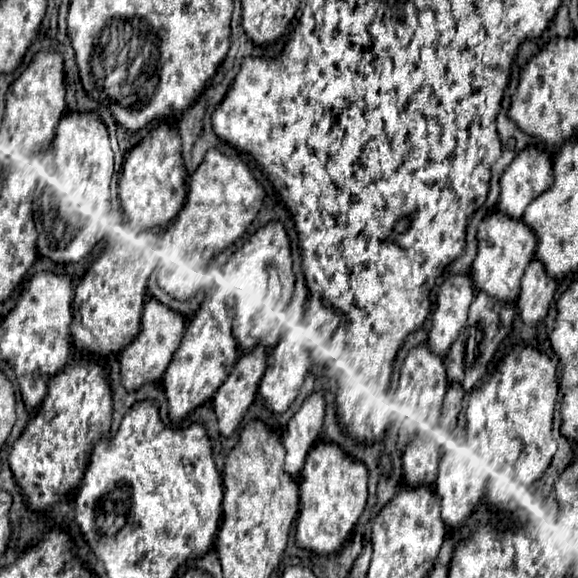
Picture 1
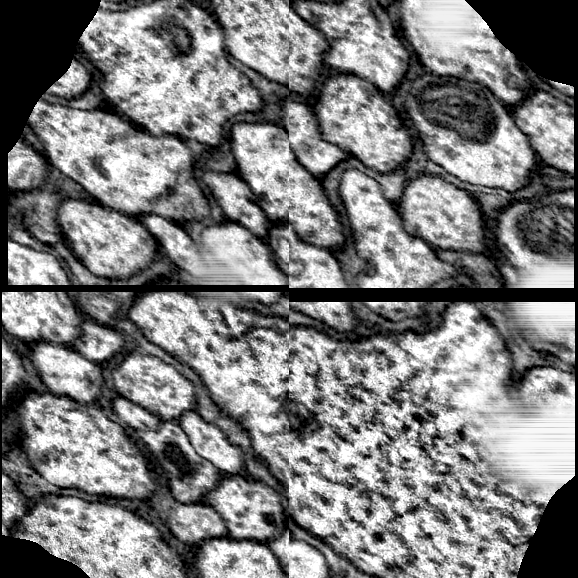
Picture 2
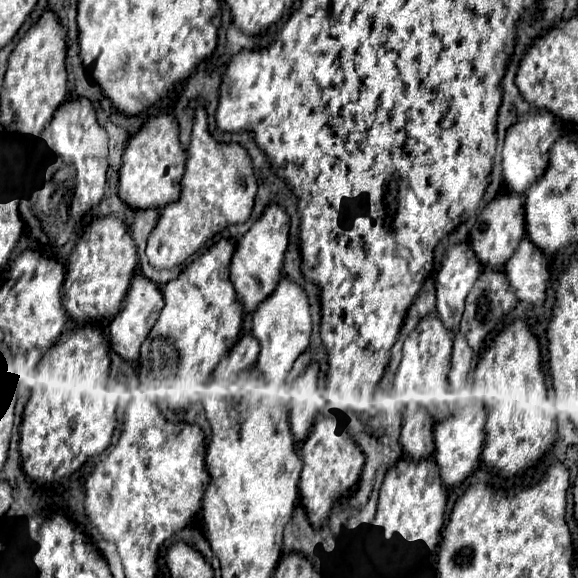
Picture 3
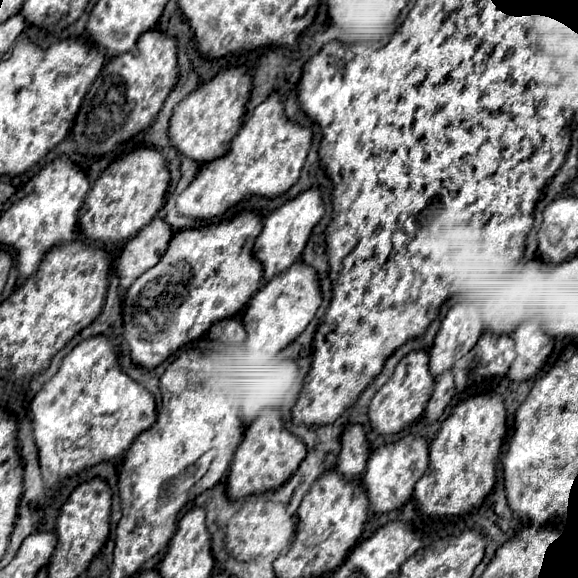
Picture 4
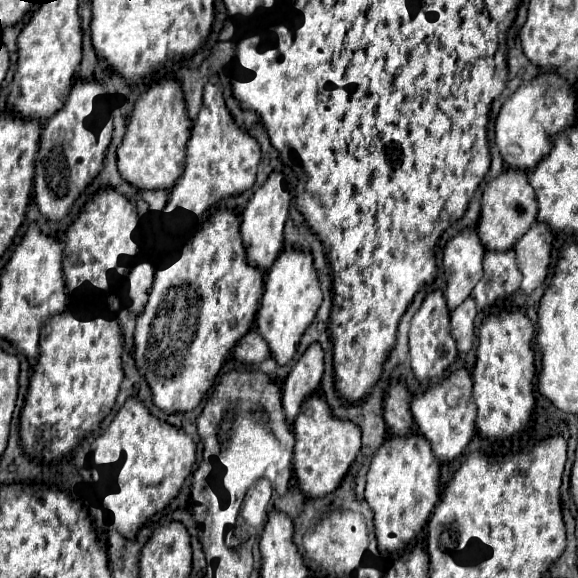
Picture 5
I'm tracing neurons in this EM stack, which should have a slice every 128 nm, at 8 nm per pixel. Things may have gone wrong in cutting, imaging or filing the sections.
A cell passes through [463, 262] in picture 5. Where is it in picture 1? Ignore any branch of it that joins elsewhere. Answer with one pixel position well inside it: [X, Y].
[455, 295]

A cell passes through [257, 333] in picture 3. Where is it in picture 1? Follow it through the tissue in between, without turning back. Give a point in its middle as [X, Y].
[288, 365]

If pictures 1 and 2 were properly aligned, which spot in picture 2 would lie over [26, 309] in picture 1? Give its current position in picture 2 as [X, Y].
[377, 36]

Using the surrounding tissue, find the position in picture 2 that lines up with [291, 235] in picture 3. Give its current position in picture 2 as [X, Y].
[331, 330]

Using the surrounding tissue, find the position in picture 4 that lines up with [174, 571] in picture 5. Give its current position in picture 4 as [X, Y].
[85, 515]

